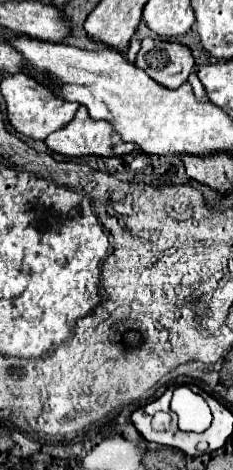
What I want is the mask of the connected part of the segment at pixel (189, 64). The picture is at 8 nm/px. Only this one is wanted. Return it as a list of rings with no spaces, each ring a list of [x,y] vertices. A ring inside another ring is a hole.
[[[143,39],[135,65],[139,65],[151,79],[167,89],[177,89],[189,77],[195,67],[195,59],[189,47],[177,41]]]

